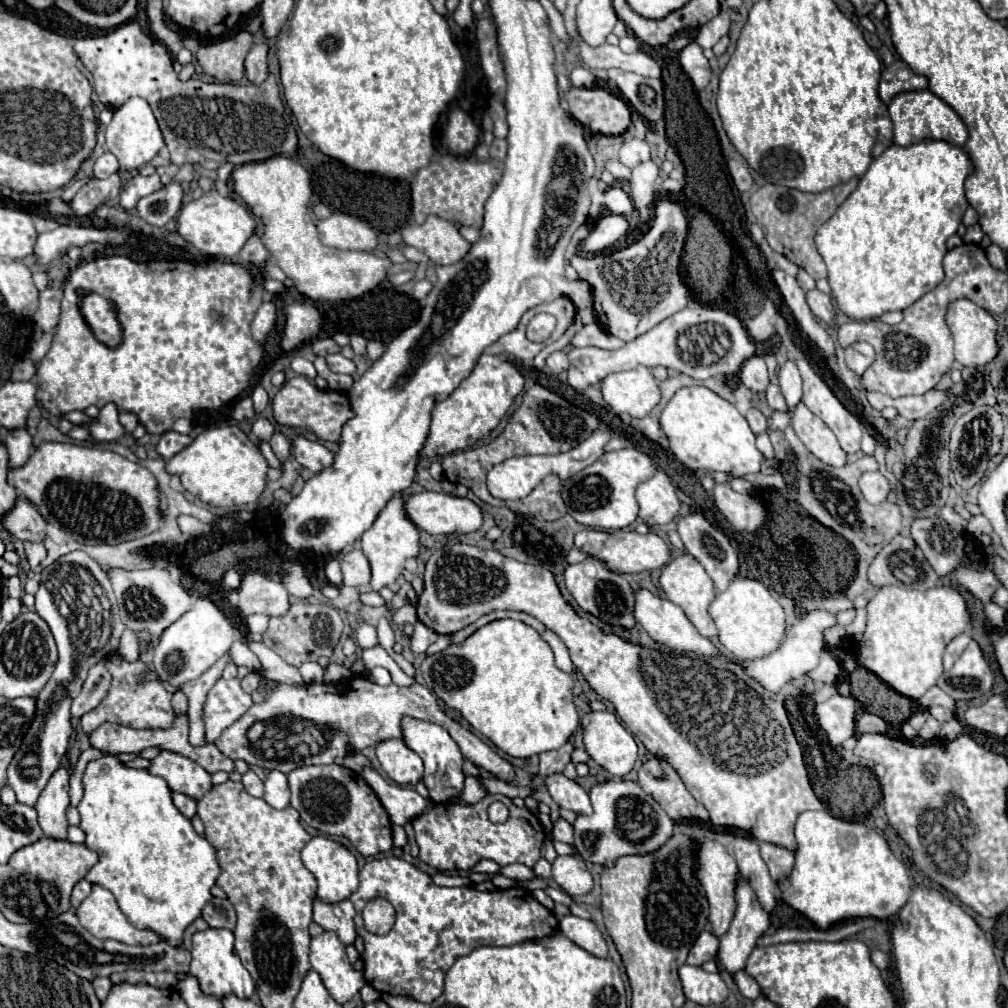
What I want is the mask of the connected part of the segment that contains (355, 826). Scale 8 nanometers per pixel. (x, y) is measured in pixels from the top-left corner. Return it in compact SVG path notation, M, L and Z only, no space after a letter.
M301 766L289 774L291 806L299 812L301 820L327 836L343 836L363 856L375 856L393 848L391 822L369 784L353 770L329 766Z

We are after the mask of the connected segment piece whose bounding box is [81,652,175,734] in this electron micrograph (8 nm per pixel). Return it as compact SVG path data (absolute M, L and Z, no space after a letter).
M119 652L113 654L113 662L109 662L109 672L113 674L113 682L109 688L109 694L103 698L103 702L87 712L81 718L81 726L85 730L85 734L93 732L95 728L99 728L105 722L113 722L113 724L121 724L121 726L131 726L131 728L169 728L175 712L171 708L171 692L165 690L165 686L161 682L139 682L139 674L147 670L147 666L137 660L137 662L127 662Z

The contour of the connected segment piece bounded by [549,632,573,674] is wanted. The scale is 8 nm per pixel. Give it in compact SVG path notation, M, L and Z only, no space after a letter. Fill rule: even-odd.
M549 632L549 646L553 648L553 654L555 654L555 666L561 668L563 672L573 672L573 662L569 658L569 652L565 648L565 644L561 642L561 638L553 632Z

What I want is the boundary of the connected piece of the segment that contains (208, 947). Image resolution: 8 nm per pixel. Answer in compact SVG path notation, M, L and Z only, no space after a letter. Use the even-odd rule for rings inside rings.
M209 928L205 932L193 934L193 948L191 948L191 968L189 974L199 980L199 986L205 994L215 998L225 998L235 994L237 998L251 998L255 994L255 982L247 968L241 964L235 948L233 948L233 932L231 930L217 930Z

